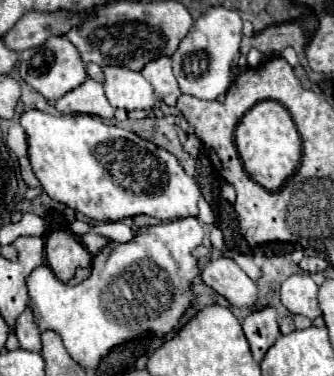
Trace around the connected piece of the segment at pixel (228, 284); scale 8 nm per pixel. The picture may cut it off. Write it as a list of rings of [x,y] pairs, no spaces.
[[[219,257],[207,261],[201,269],[201,279],[235,307],[253,307],[257,301],[257,285],[233,259]]]

